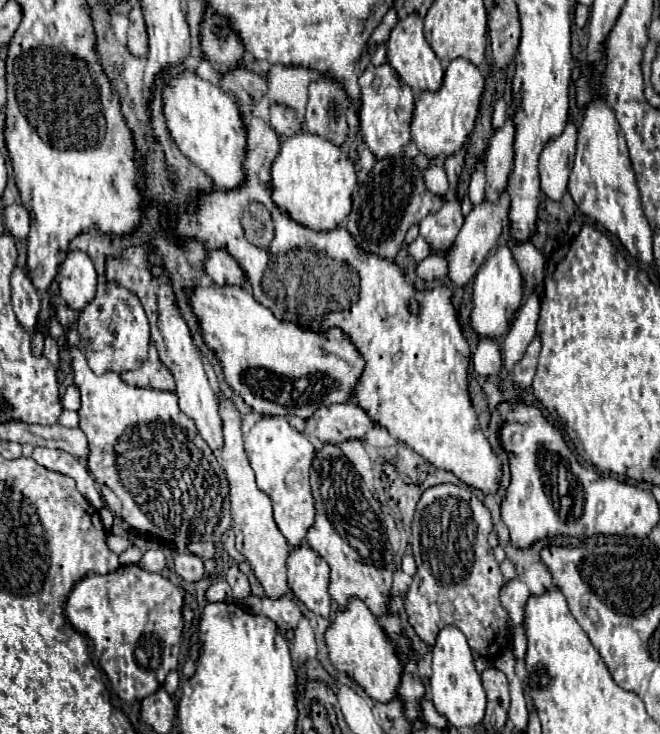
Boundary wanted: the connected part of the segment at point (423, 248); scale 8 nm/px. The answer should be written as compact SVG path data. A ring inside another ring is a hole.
M420 236L414 242L406 244L406 250L408 250L408 256L412 256L414 260L422 260L422 258L430 256L430 248L428 248L426 240L422 240Z

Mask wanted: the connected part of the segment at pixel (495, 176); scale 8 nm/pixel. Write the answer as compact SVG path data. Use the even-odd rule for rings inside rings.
M512 118L494 132L486 150L486 192L484 200L496 202L506 188L508 172L512 172Z

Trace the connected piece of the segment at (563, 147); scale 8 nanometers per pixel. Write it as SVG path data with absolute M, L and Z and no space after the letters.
M568 124L564 128L564 132L556 138L550 140L542 154L540 154L540 180L542 180L542 192L550 198L550 200L562 200L564 192L566 192L566 184L568 184L568 176L570 176L570 154L574 156L574 148L576 148L576 126Z

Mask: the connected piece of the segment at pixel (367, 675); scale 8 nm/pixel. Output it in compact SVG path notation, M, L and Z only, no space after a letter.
M352 596L344 610L336 608L334 620L330 622L326 634L326 648L330 654L330 662L336 670L352 676L364 692L374 700L390 700L396 694L396 684L400 684L400 660L398 654L382 630L376 616L368 610L368 606Z

